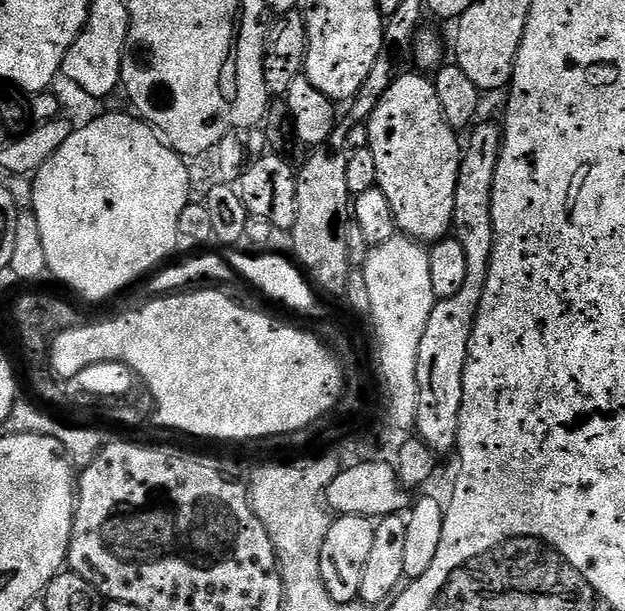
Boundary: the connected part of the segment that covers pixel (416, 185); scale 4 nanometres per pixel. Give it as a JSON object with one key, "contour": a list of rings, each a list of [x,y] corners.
{"contour":[[[417,71],[410,72],[407,76],[398,76],[386,89],[382,92],[382,97],[375,104],[374,109],[370,112],[370,120],[368,119],[368,127],[370,129],[369,150],[372,158],[376,158],[376,176],[378,178],[377,187],[384,194],[384,198],[388,198],[388,204],[392,206],[392,214],[396,218],[396,226],[399,233],[410,237],[412,240],[419,242],[437,242],[451,231],[454,223],[454,199],[456,198],[456,182],[458,181],[458,171],[460,170],[460,162],[462,161],[463,145],[458,144],[459,133],[444,118],[444,110],[440,106],[440,98],[436,94],[436,86],[433,79],[429,75],[419,74]]]}

